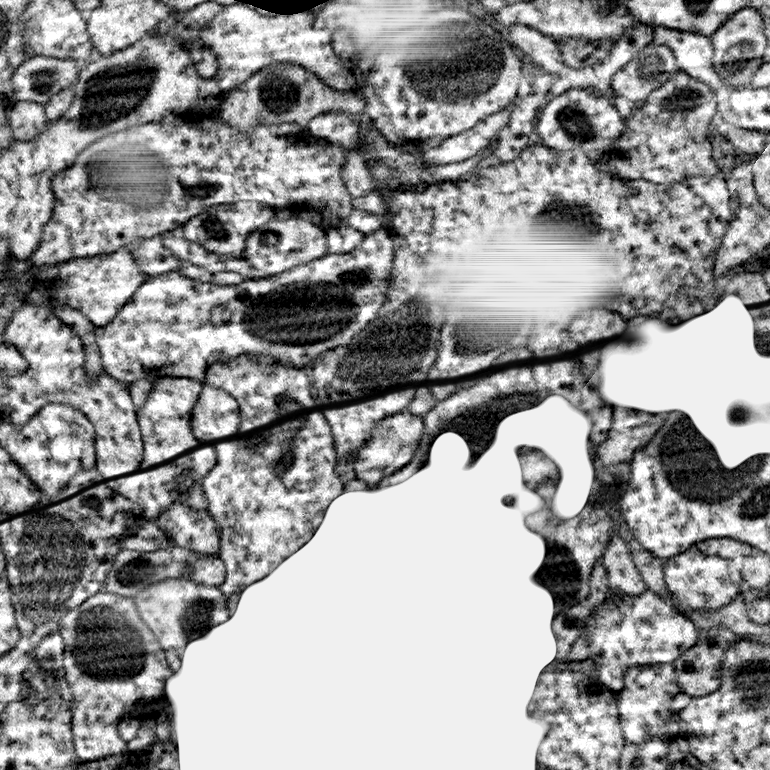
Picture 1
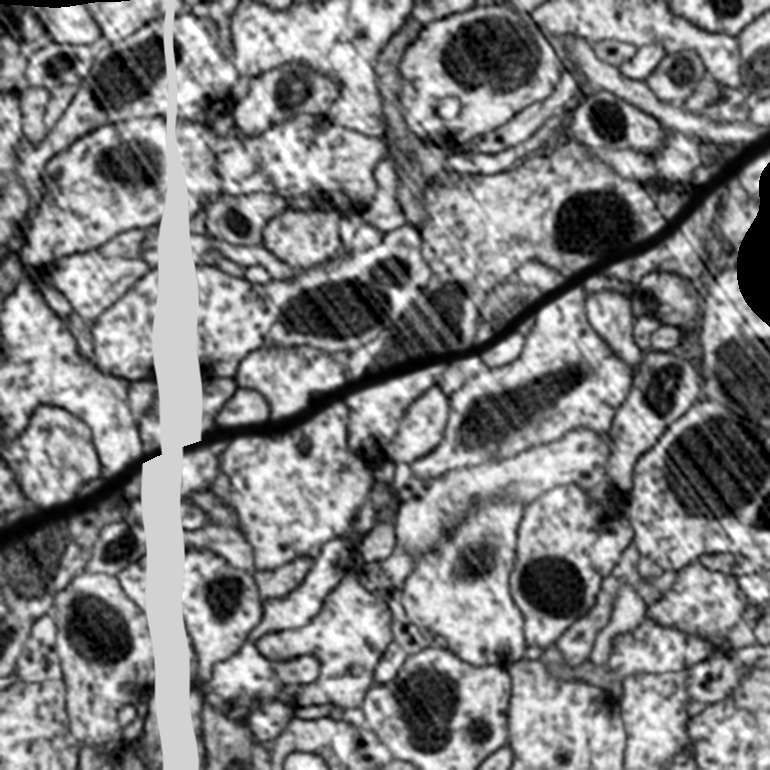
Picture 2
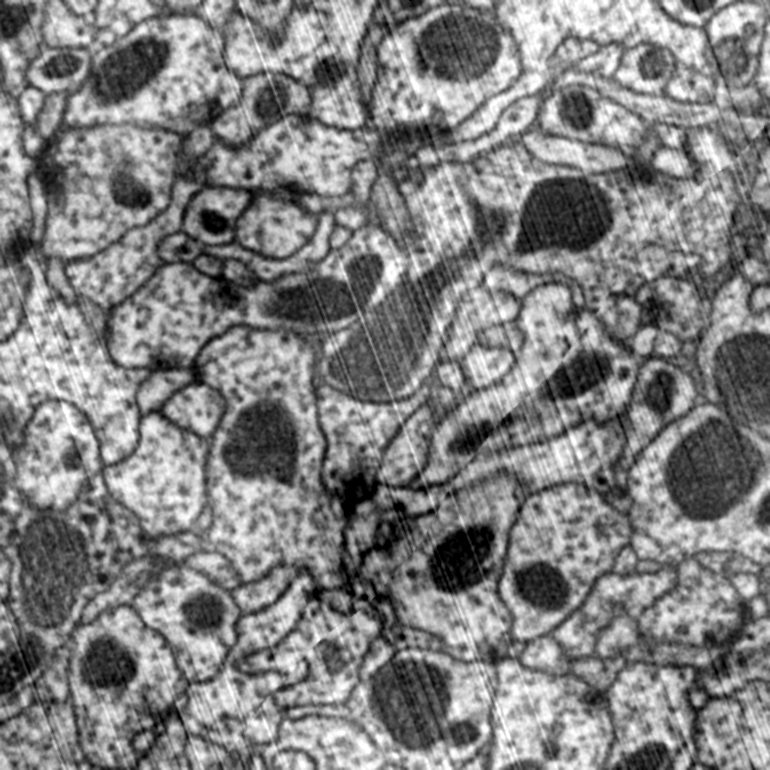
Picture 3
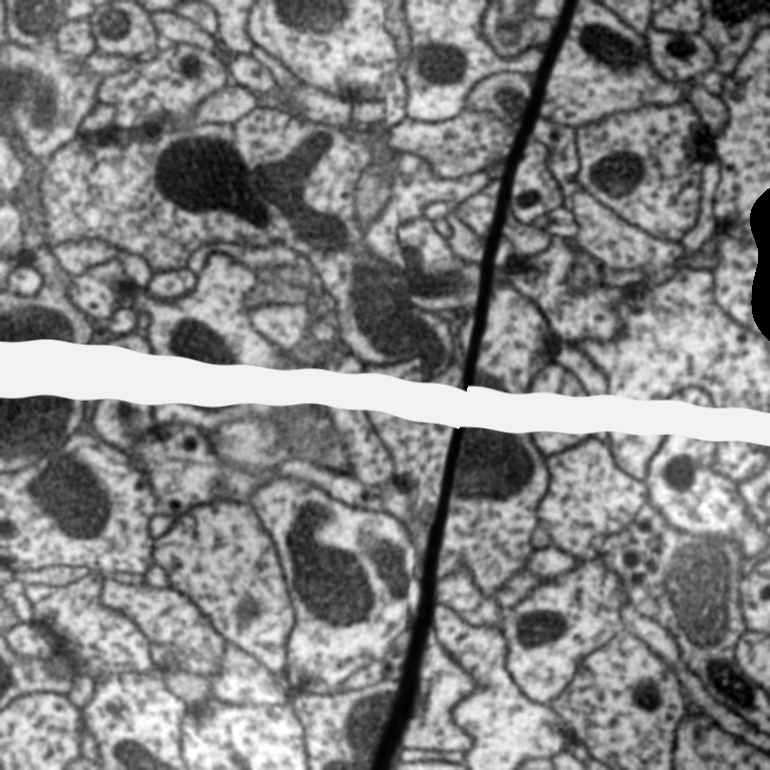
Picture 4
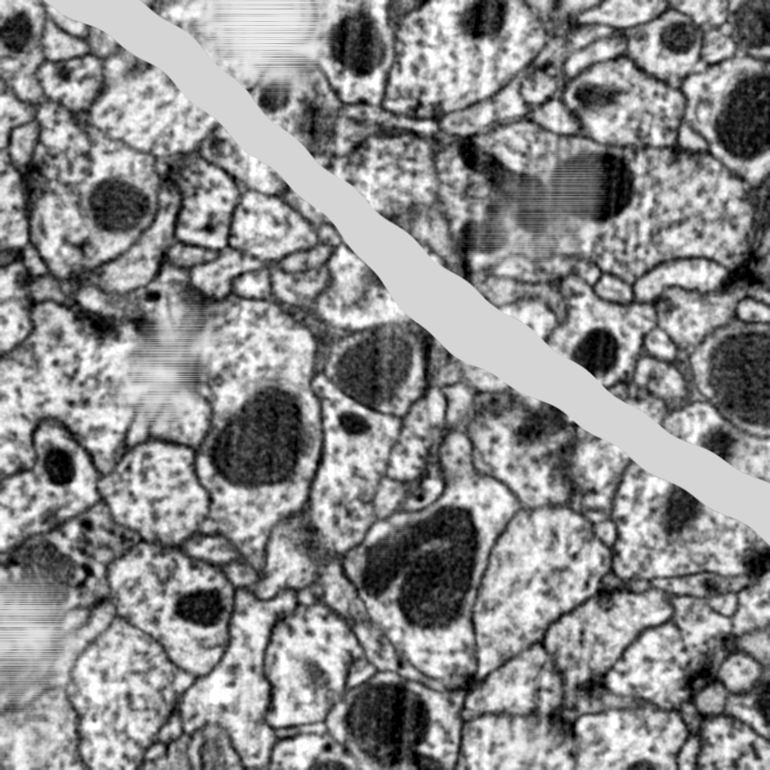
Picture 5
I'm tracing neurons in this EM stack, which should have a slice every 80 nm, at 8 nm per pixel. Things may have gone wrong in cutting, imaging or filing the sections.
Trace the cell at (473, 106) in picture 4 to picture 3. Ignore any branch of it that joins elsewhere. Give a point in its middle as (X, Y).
(266, 98)

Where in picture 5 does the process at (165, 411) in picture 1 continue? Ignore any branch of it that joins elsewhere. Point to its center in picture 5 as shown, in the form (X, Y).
(152, 489)

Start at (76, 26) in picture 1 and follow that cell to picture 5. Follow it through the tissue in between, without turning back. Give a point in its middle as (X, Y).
(57, 46)

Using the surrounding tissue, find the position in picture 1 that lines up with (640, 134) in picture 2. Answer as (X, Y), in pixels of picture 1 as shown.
(609, 135)

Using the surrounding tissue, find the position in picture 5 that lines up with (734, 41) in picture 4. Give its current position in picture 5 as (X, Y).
(9, 66)

